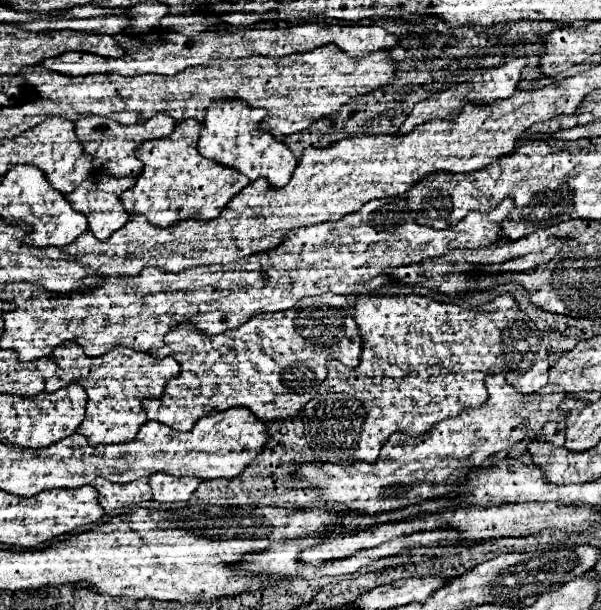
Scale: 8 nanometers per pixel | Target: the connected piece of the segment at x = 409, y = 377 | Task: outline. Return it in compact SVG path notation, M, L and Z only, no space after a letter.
M510 292L496 296L484 306L484 310L466 310L462 306L436 302L418 294L358 294L354 320L364 342L360 366L350 374L328 372L328 378L320 384L316 398L306 402L302 412L306 442L314 450L318 462L376 462L382 444L392 432L400 430L412 436L424 434L436 422L456 416L462 408L478 408L482 402L486 402L486 374L518 372L516 386L522 394L538 392L548 382L550 358L546 346L542 344L542 332L528 318L528 314L518 308Z

